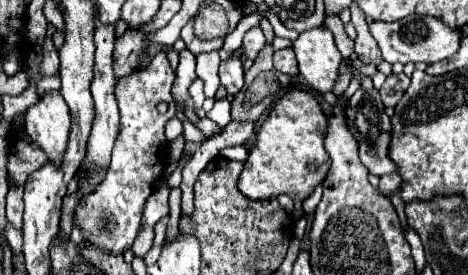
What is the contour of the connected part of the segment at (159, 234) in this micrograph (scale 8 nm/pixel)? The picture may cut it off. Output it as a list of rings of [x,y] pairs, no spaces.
[[[167,215],[155,225],[153,245],[162,246],[164,244],[168,221],[169,216]]]

